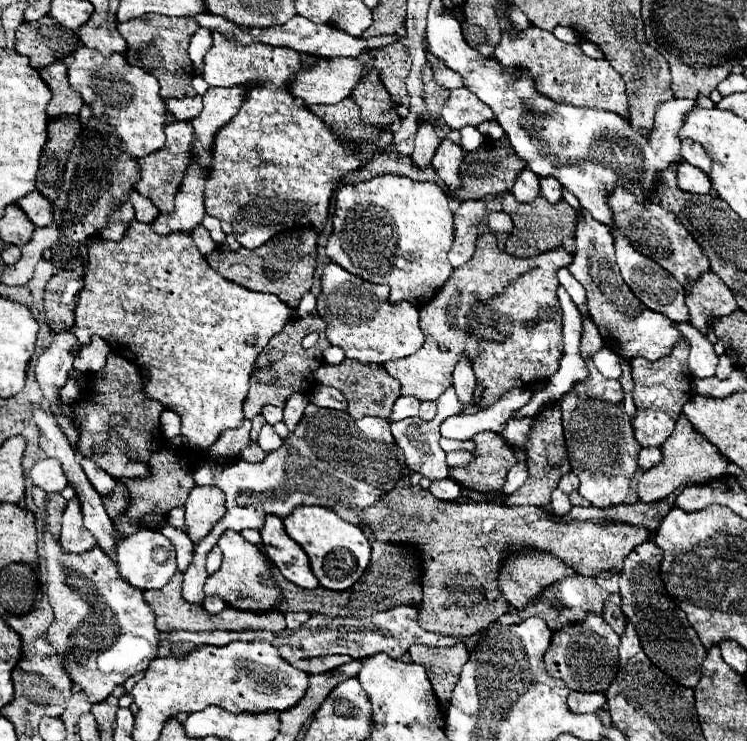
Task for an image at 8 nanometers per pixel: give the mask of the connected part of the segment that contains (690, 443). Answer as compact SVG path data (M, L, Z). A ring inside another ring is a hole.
M686 415L678 417L674 433L666 439L666 443L660 447L660 451L662 451L662 461L658 465L654 465L652 469L648 469L638 483L636 493L638 493L640 501L644 501L644 503L660 501L684 485L704 483L704 481L722 477L722 475L726 475L726 469L730 465L730 461L716 449L716 445L712 445L706 437L702 437L702 433L698 433L694 429L694 425L688 421Z

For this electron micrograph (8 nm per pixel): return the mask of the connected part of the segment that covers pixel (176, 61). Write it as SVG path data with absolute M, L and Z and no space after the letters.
M148 13L138 19L130 19L124 23L118 23L120 35L128 41L128 53L126 59L130 65L138 65L146 69L150 75L154 75L160 81L162 97L164 99L182 99L182 97L194 97L196 91L190 85L190 79L194 75L192 61L188 59L188 43L192 33L198 29L198 23L192 17L166 17Z

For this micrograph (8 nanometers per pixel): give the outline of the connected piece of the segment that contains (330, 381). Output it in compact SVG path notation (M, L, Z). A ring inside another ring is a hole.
M344 359L338 365L324 363L314 373L314 377L316 377L318 383L336 387L336 389L340 389L346 395L346 399L348 399L348 413L354 419L362 419L366 415L388 417L390 411L392 411L394 401L400 397L400 385L398 385L398 381L394 377L390 377L382 365L362 365L358 361Z

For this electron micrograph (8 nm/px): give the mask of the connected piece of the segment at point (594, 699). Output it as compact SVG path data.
M572 691L568 695L568 707L576 713L594 713L606 705L604 693L584 693L584 691Z

